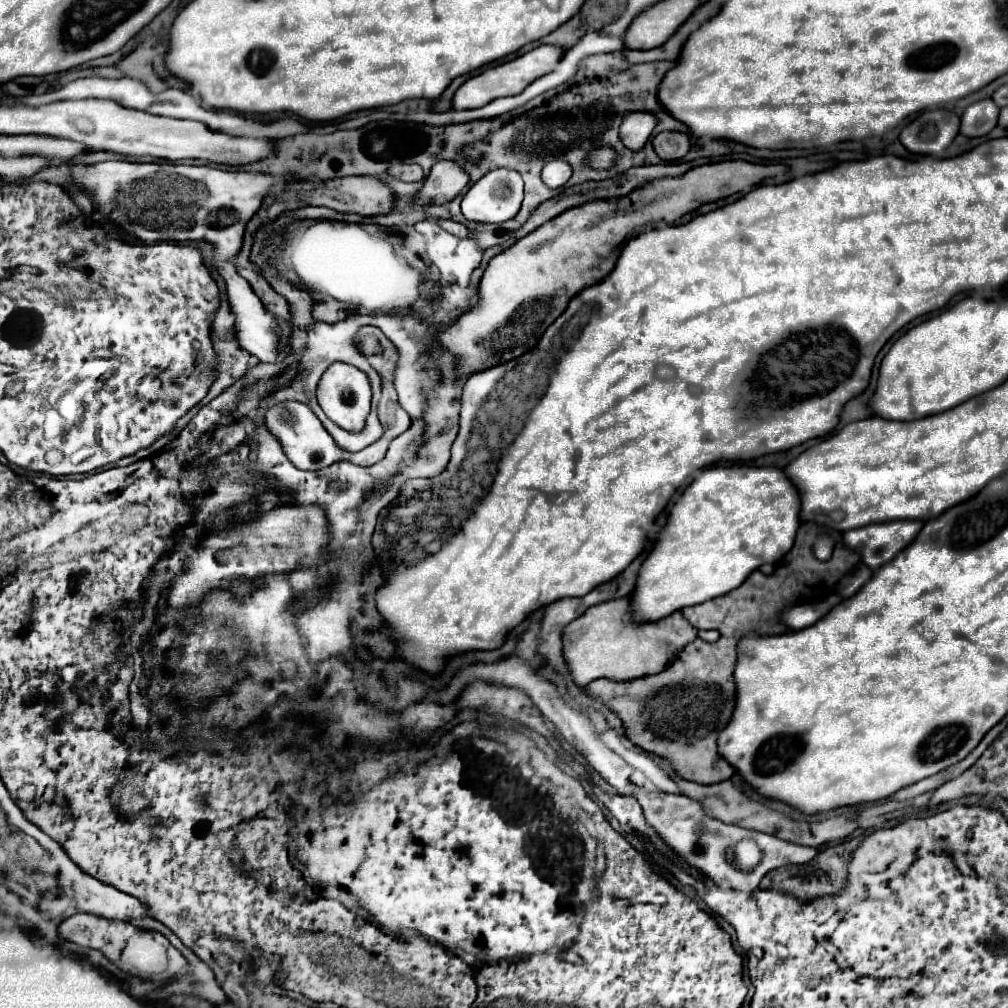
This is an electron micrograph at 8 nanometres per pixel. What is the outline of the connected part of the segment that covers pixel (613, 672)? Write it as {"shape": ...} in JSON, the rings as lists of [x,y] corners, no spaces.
{"shape":[[[628,596],[614,602],[590,606],[590,610],[582,614],[582,618],[576,618],[566,626],[562,634],[564,658],[576,686],[586,686],[596,678],[630,682],[642,676],[658,674],[676,658],[676,652],[698,638],[698,630],[682,618],[682,612],[674,612],[668,618],[640,626],[626,626],[622,620],[626,612]]]}

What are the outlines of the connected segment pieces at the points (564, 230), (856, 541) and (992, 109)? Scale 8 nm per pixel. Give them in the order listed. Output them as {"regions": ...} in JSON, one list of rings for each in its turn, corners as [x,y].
{"regions":[[[[726,160],[692,168],[684,176],[654,180],[616,200],[594,200],[570,208],[494,256],[478,286],[478,304],[440,330],[436,338],[444,350],[456,356],[458,376],[472,376],[510,362],[536,348],[546,328],[580,290],[602,282],[614,270],[624,242],[634,232],[638,236],[664,216],[666,220],[670,216],[684,216],[706,202],[750,190],[764,178],[784,170],[786,166],[780,164],[766,166]]],[[[894,520],[862,526],[842,534],[846,548],[860,554],[862,562],[872,570],[890,562],[894,554],[904,550],[920,532],[920,520]]],[[[990,98],[980,100],[976,104],[970,104],[962,114],[960,134],[968,136],[968,138],[986,136],[996,126],[998,112],[1000,112],[1000,108],[994,106],[994,102]]]]}

